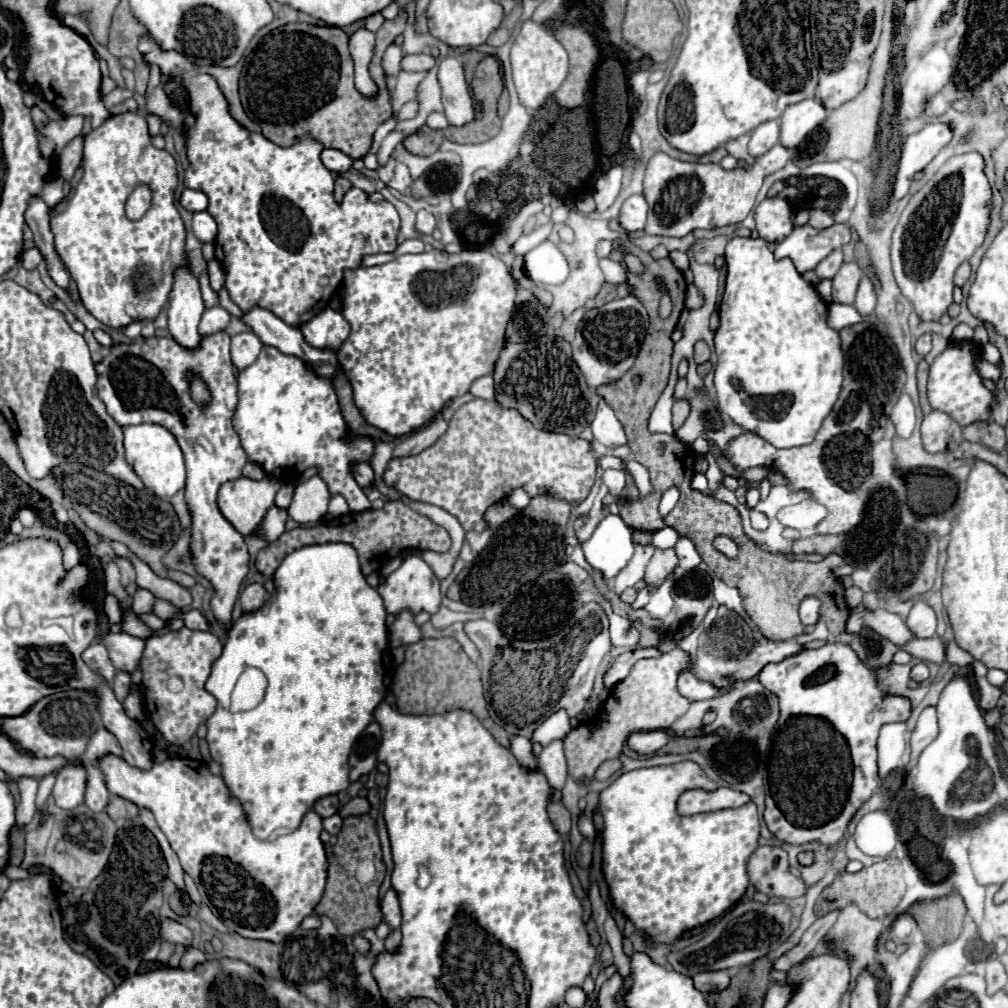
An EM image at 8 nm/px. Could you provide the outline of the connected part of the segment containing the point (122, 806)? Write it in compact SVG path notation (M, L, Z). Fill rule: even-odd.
M112 797L108 807L106 807L106 813L112 817L112 821L118 821L118 819L134 819L138 815L138 807L122 797Z

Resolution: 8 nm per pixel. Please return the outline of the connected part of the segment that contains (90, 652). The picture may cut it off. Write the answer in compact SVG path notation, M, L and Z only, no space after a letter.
M102 643L90 645L90 647L84 651L82 659L84 659L84 663L86 663L94 673L102 675L108 683L114 679L116 669L114 669L114 665L112 665L112 661L110 661L110 657L108 657L108 651L106 651L106 647L104 647Z

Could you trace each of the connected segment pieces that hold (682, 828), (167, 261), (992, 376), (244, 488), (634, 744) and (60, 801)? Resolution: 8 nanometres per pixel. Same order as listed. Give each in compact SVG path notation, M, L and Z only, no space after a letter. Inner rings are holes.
M678 763L678 765L670 765L670 767L652 767L652 769L636 769L630 773L620 775L610 787L606 787L600 793L600 813L604 819L604 833L602 833L602 871L608 883L610 895L614 905L642 931L646 931L654 943L672 943L676 941L684 931L690 931L694 927L706 925L714 919L718 919L720 915L724 915L748 889L748 875L746 875L746 863L750 859L750 855L756 851L758 847L758 837L760 837L760 823L758 823L758 811L756 805L752 801L742 805L736 809L723 809L712 811L712 813L698 813L692 817L682 817L676 811L676 801L678 797L688 791L688 789L704 789L704 791L716 791L716 783L710 781L702 769L696 763Z
M124 113L108 117L98 129L86 135L82 167L84 175L80 183L76 185L72 195L64 199L52 213L50 223L54 233L54 247L62 257L64 265L68 267L72 279L78 283L82 303L106 327L122 329L132 321L154 319L166 305L174 269L186 259L186 231L182 227L182 219L175 205L175 191L178 185L176 161L168 151L152 147L146 117L142 113ZM140 183L150 185L152 205L142 219L130 221L124 213L124 203L128 195L134 191L134 187ZM138 269L142 269L138 277L142 289L134 287L134 275Z
M980 359L978 363L978 371L984 379L990 379L990 381L998 381L1000 375L1002 375L1002 369L996 367L996 365L990 365L986 359Z
M238 477L220 487L218 507L238 533L252 535L266 511L274 505L278 489L280 481L274 477L264 477L262 481Z
M658 729L658 731L638 731L638 733L630 735L628 747L632 751L636 751L638 755L652 755L668 743L668 737L670 737L668 731L662 731L662 729Z
M64 767L56 775L56 785L52 797L60 809L76 809L84 803L86 791L86 769L84 767Z

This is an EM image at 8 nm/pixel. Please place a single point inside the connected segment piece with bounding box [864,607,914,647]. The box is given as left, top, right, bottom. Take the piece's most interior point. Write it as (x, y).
(886, 624)

